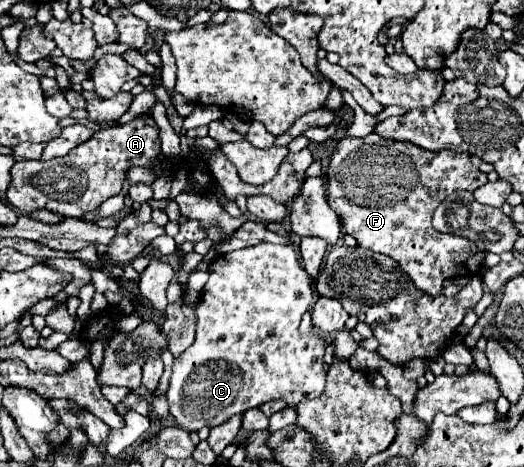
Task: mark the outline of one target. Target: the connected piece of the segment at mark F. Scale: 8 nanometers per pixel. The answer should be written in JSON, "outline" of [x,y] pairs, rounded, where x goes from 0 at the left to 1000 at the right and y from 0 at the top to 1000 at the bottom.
{"outline":[[[708,285],[700,293],[655,293],[639,315],[639,328],[624,362],[624,409],[628,409],[624,430],[635,443],[635,452],[647,460],[658,495],[681,512],[685,529],[750,550],[765,567],[765,576],[784,593],[796,619],[819,632],[838,632],[849,597],[910,589],[914,576],[922,576],[929,542],[910,537],[910,529],[903,529],[903,520],[895,520],[895,512],[880,503],[842,499],[826,490],[823,482],[826,452],[857,413],[880,405],[906,409],[926,392],[929,392],[929,370],[914,366],[914,358],[906,358],[895,345],[895,332],[887,328],[865,328],[865,323],[823,328],[788,306],[742,302]]]}

